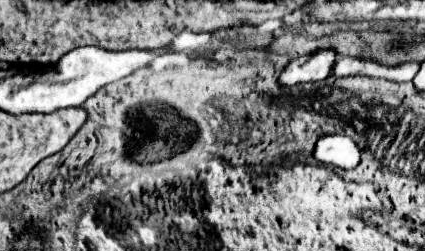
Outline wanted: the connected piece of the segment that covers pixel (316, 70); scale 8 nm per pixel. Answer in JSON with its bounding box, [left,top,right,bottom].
[280,49,336,85]

